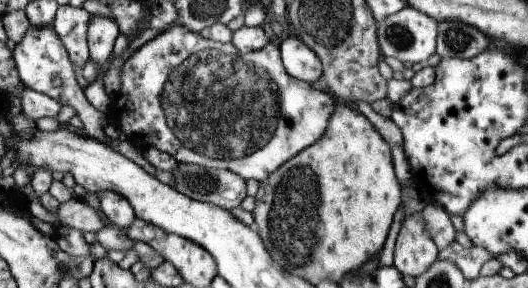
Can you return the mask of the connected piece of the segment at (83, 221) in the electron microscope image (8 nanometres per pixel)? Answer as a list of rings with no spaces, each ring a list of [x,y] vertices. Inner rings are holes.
[[[75,183],[71,190],[75,197],[67,202],[61,203],[55,213],[52,213],[59,219],[59,227],[76,229],[81,233],[90,232],[94,235],[105,225],[112,225],[111,221],[100,211],[88,206],[81,198],[89,193],[81,185]]]

